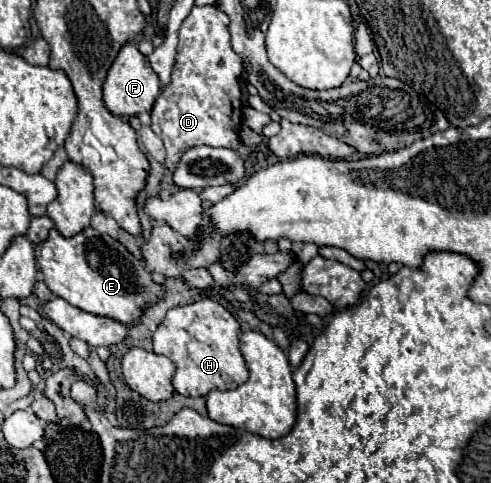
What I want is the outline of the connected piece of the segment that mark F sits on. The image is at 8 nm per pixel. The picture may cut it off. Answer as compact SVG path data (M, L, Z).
M126 43L116 61L112 63L108 77L104 81L104 105L112 115L130 119L140 113L148 113L160 93L160 81L158 75L152 71L148 57L144 57L134 43Z

